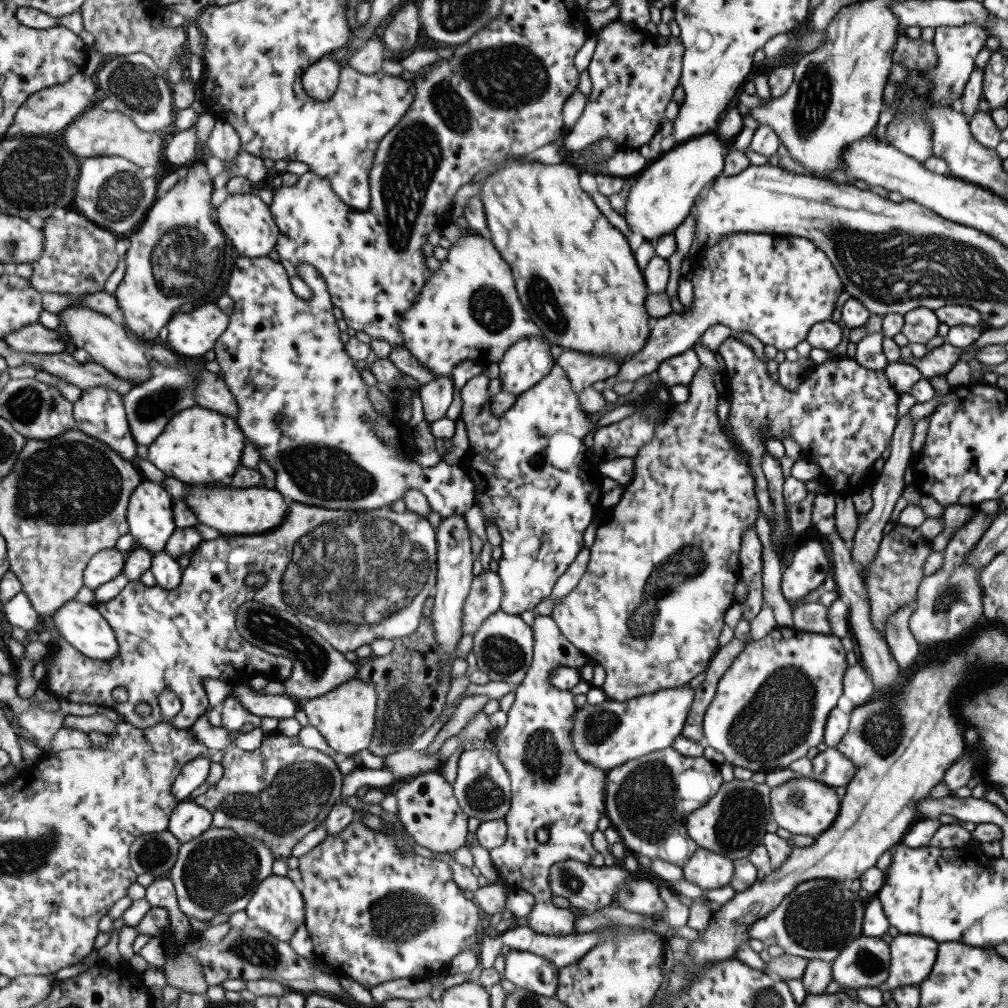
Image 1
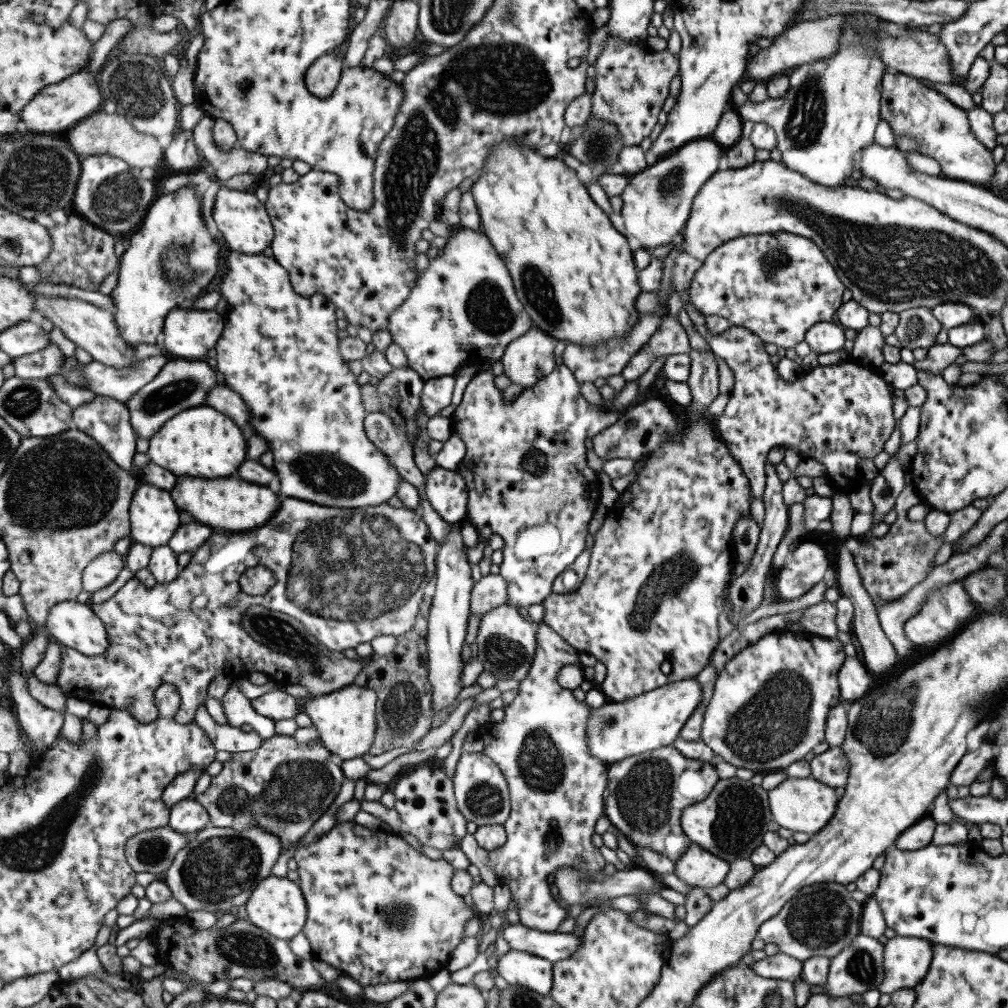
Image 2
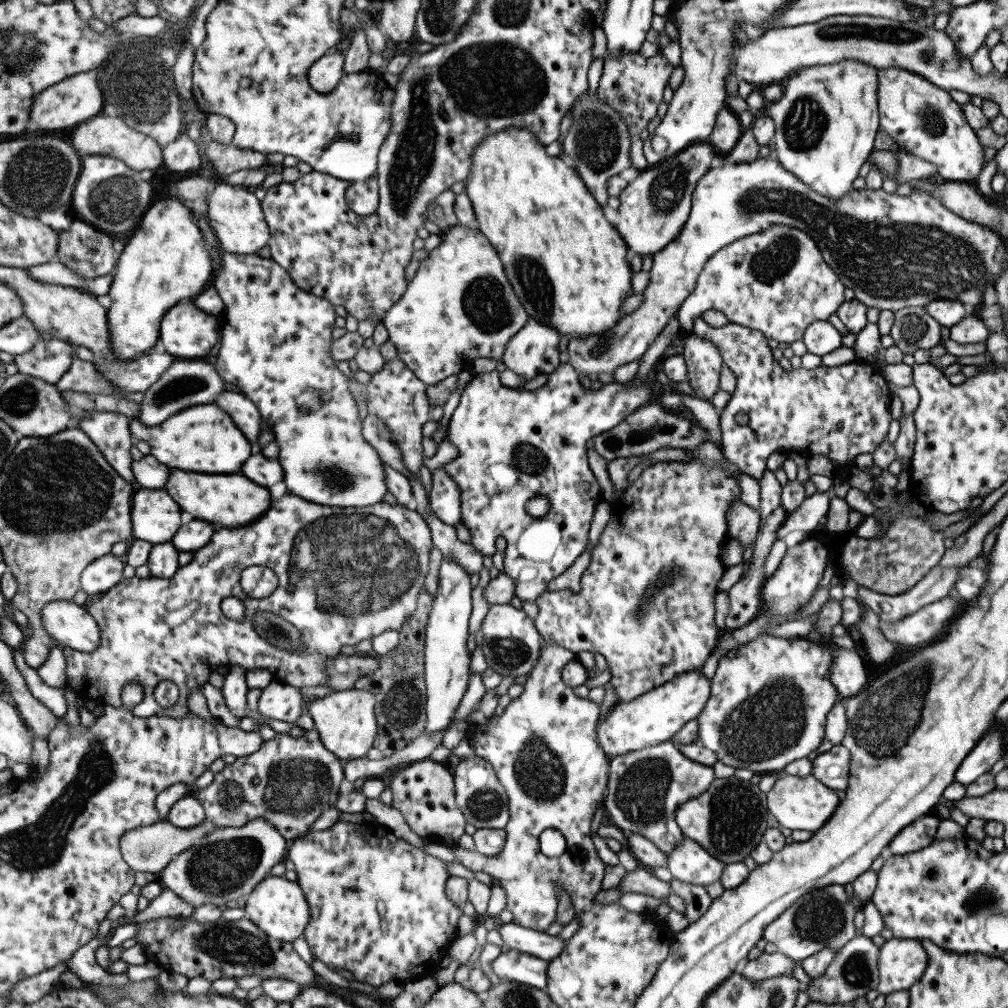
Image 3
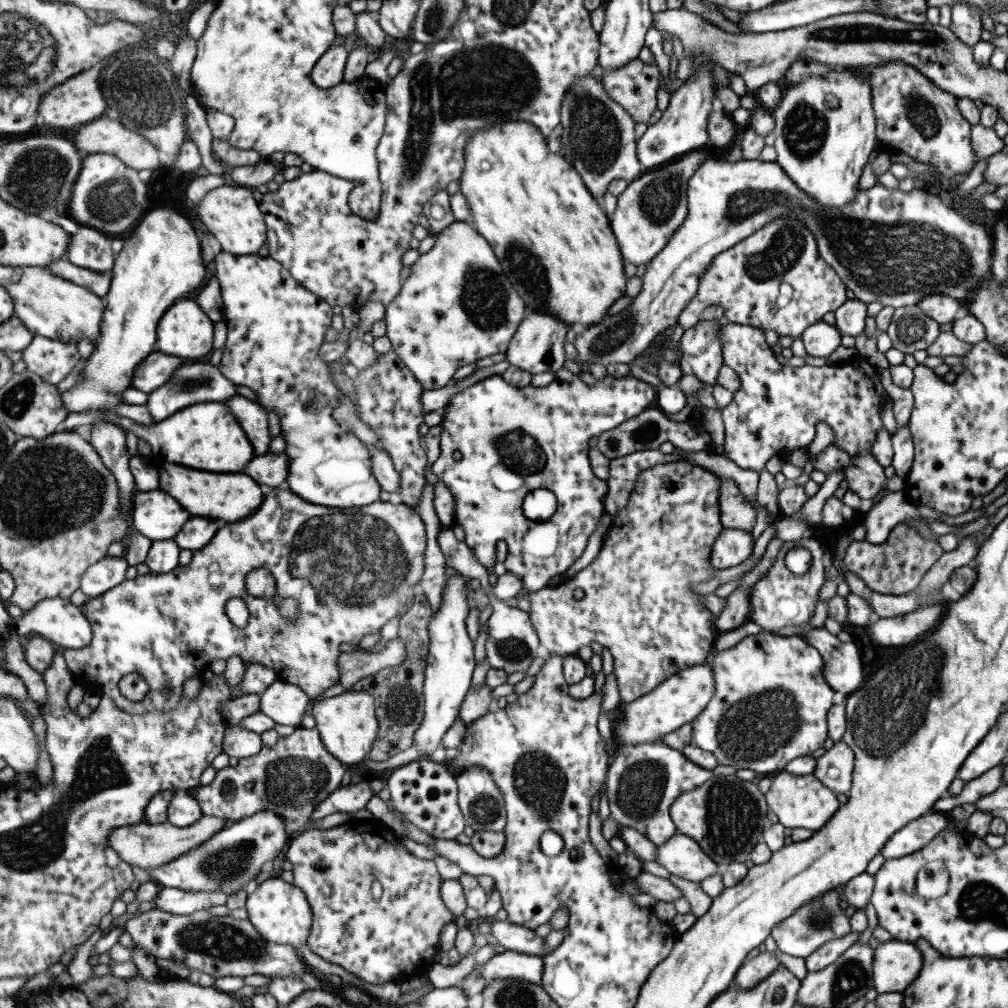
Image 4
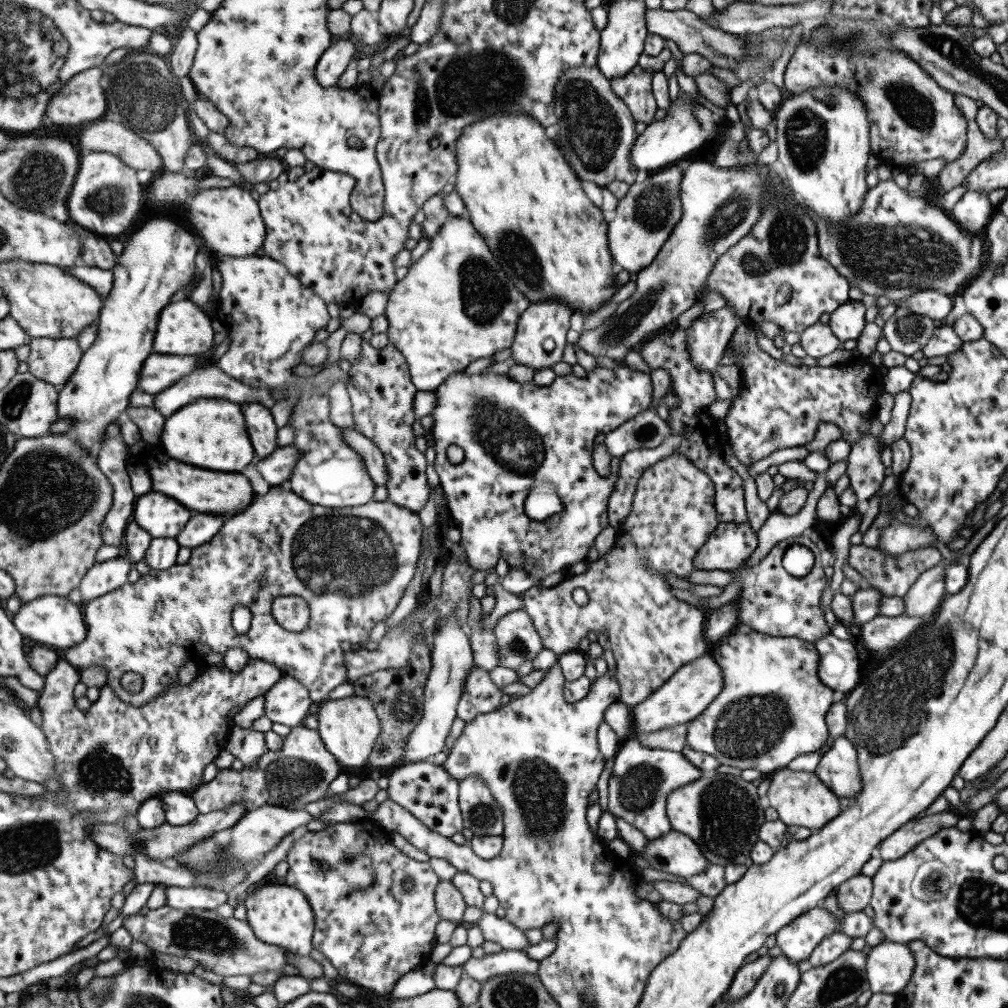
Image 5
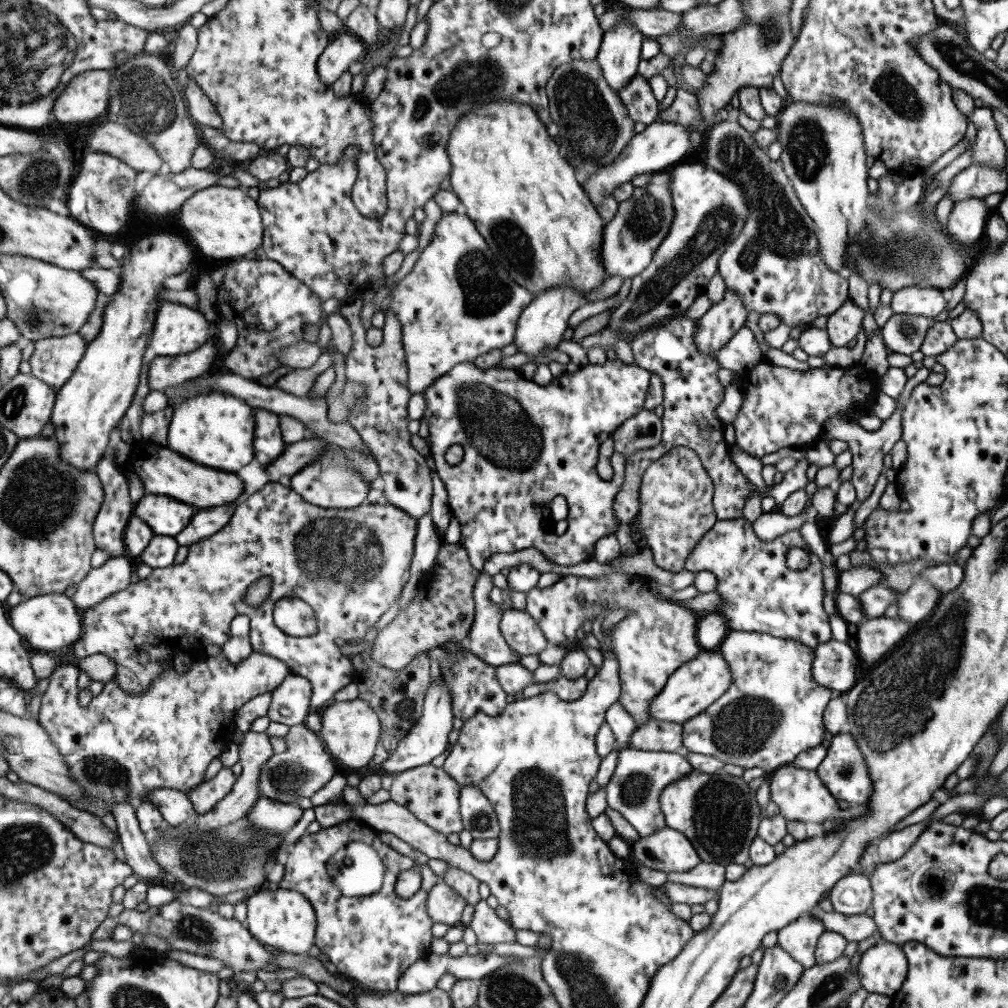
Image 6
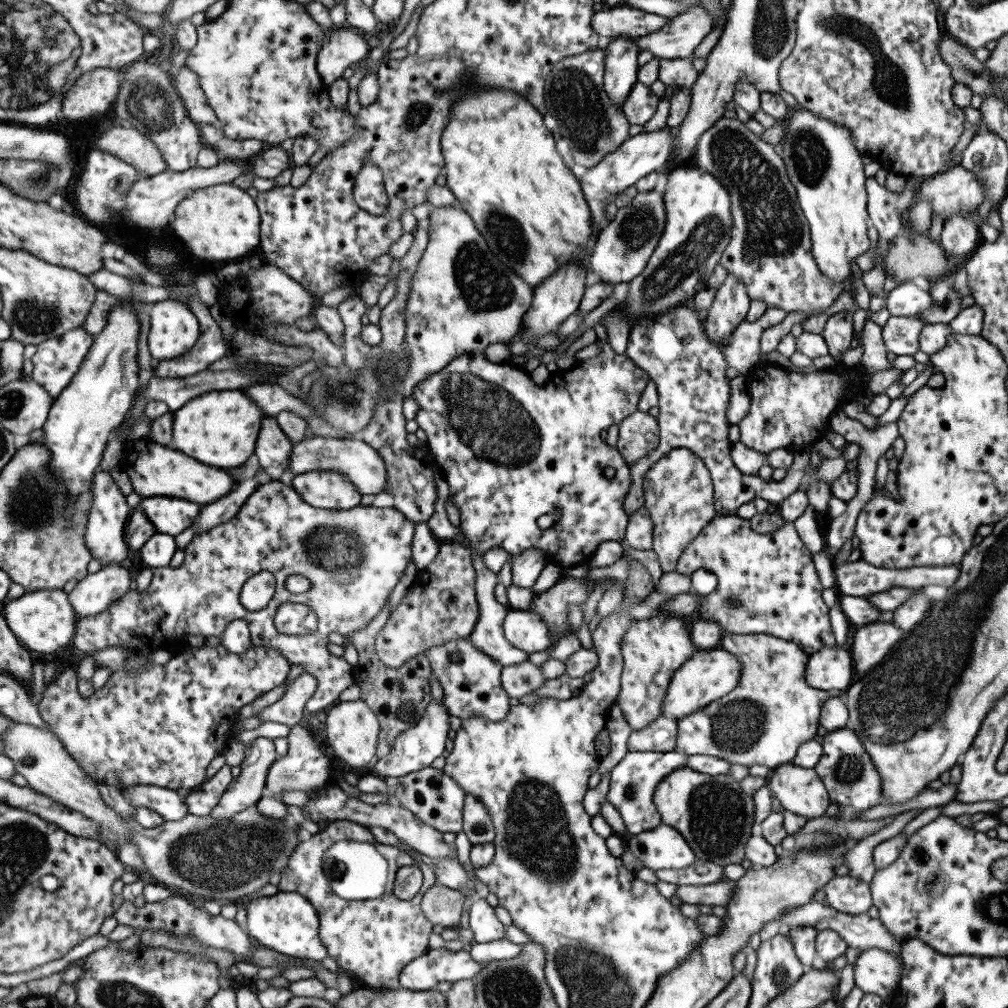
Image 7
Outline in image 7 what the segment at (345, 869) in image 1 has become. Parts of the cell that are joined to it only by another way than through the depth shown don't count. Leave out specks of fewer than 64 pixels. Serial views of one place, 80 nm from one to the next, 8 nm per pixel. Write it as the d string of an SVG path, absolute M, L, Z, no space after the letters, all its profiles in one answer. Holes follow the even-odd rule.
M345 820L328 822L323 830L313 833L308 840L297 845L290 858L291 863L281 874L277 890L291 891L307 897L317 913L319 942L327 950L327 957L337 963L340 971L351 972L367 988L397 990L400 987L398 976L401 969L429 949L427 937L431 934L432 924L423 916L420 902L423 893L435 884L434 872L428 865L414 860L397 847L383 846L383 856L392 866L384 891L377 898L343 900L331 892L321 868L321 855L340 840L368 842L372 845L376 843L367 827ZM415 861L422 872L422 885L411 899L397 899L391 891L394 868L411 866Z

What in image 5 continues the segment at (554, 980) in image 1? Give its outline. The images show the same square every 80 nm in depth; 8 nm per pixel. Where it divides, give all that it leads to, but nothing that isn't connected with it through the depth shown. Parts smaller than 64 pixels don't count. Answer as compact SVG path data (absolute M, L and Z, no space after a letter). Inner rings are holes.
M502 950L494 954L485 955L482 958L470 957L462 964L462 976L474 978L483 983L488 978L498 974L536 974L539 961L527 958L523 951Z

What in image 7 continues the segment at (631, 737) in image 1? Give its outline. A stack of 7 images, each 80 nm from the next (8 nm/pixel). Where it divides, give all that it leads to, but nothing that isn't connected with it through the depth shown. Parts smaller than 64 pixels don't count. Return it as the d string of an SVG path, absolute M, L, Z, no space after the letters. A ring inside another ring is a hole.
M722 647L696 650L691 658L682 662L682 665L671 676L667 692L661 702L661 714L669 714L676 721L703 709L707 704L731 692L737 686L739 674L741 674L740 662Z

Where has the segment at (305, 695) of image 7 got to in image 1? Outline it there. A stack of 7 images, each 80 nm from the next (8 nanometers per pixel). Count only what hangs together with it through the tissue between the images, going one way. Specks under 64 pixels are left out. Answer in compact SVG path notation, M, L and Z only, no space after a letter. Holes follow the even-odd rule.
M233 687L229 696L239 697L241 705L245 709L259 717L273 719L280 721L287 718L294 718L295 712L300 707L297 702L288 695L271 695L271 694L257 694L255 689L251 687Z

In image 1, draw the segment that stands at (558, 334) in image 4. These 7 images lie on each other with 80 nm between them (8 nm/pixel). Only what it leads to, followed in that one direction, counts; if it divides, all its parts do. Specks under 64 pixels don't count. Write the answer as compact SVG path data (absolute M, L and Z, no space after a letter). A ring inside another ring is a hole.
M528 337L507 348L498 362L500 388L505 392L511 392L513 396L517 397L522 392L529 390L536 382L539 382L555 364L551 353L549 353L550 345L543 338Z

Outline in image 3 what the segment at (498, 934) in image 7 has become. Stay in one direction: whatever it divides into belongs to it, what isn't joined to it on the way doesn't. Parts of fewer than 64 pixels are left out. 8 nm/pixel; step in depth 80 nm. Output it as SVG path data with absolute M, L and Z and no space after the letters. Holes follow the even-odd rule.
M511 921L509 923L498 922L496 929L502 944L505 944L507 948L547 962L557 957L567 944L567 941L551 936L545 931L531 930Z

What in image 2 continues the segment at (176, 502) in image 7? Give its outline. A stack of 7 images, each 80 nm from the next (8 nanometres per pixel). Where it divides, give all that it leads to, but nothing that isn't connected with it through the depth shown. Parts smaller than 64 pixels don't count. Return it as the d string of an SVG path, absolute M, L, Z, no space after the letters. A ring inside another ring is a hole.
M144 484L130 506L131 537L145 546L167 546L182 525L178 506L169 492Z

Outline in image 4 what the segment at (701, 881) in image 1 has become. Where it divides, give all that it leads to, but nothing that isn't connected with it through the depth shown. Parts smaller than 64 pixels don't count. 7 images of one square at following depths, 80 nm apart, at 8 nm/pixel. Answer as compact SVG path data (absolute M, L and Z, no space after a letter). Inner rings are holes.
M681 833L671 835L663 844L656 845L655 862L673 876L691 882L701 882L720 870L699 845Z

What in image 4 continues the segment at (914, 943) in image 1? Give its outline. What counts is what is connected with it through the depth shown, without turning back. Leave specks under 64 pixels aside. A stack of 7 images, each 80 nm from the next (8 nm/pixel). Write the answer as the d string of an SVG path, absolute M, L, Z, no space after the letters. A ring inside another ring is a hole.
M889 939L873 949L872 985L877 994L901 993L921 968L921 953L910 942Z

